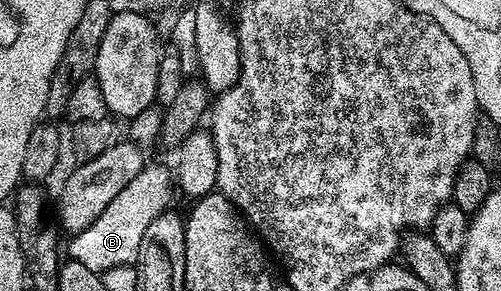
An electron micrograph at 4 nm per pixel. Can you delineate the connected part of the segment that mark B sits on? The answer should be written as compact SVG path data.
M144 165L137 177L106 206L105 211L84 231L72 234L66 240L65 251L72 260L85 269L97 272L108 271L114 267L130 267L138 257L138 246L145 229L159 214L168 210L173 192L173 175L163 167Z

